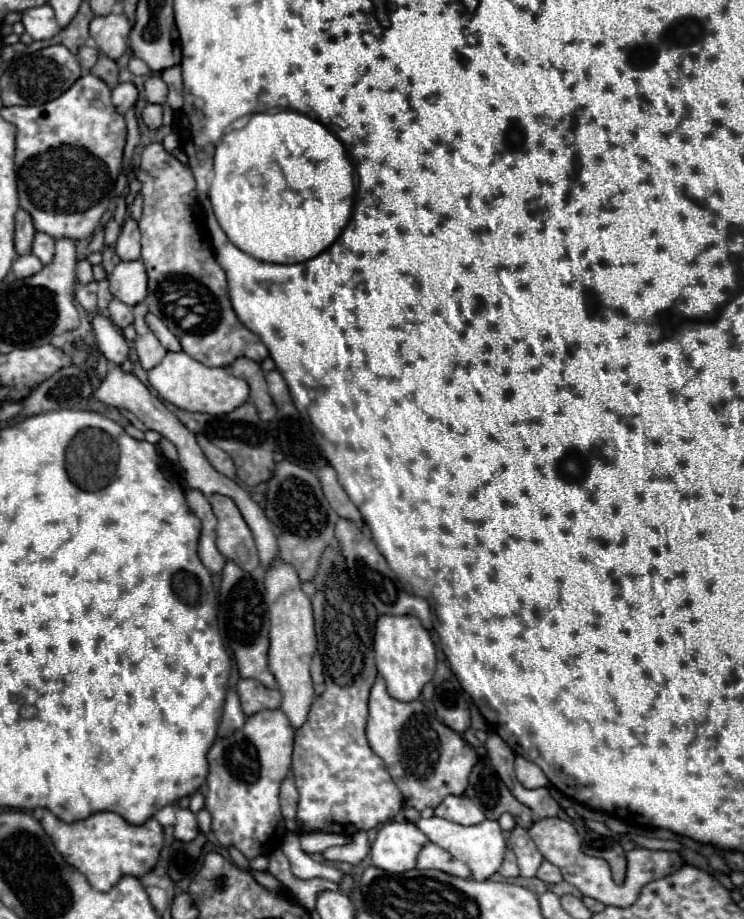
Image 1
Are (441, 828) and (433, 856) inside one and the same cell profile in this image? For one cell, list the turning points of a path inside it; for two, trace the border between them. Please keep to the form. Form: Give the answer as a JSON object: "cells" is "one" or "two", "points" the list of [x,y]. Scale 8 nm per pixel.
{"cells":"two","points":[[430,842],[435,843],[441,849],[445,849],[455,859],[468,865],[472,871],[472,878]]}

